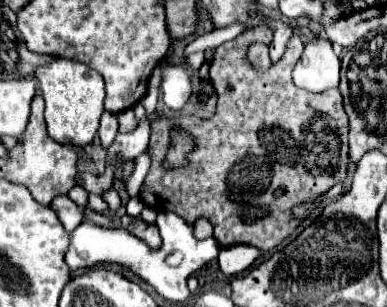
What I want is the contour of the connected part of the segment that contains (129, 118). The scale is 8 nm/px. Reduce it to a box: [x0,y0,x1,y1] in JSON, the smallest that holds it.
[118,108,138,133]

